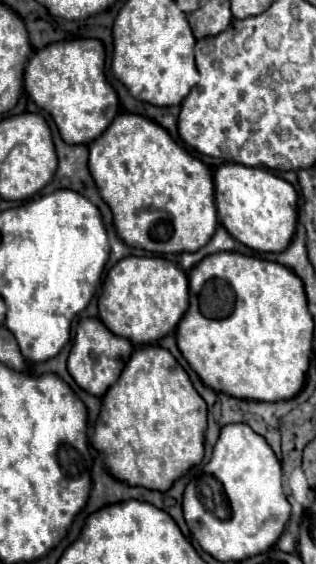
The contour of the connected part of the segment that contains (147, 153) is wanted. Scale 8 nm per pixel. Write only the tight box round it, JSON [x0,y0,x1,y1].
[88,113,218,253]

